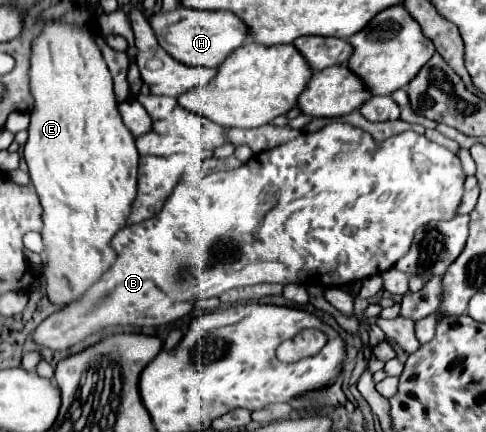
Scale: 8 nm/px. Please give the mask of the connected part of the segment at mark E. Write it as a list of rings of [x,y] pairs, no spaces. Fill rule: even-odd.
[[[48,22],[32,40],[30,52],[30,94],[34,108],[30,112],[28,140],[24,146],[24,160],[30,168],[32,184],[44,208],[42,240],[46,244],[42,278],[48,286],[48,298],[54,304],[66,306],[80,298],[114,262],[110,248],[112,236],[126,226],[128,210],[132,208],[138,182],[138,150],[136,140],[122,124],[118,102],[112,92],[112,76],[96,44],[94,30],[80,28],[68,22]]]

